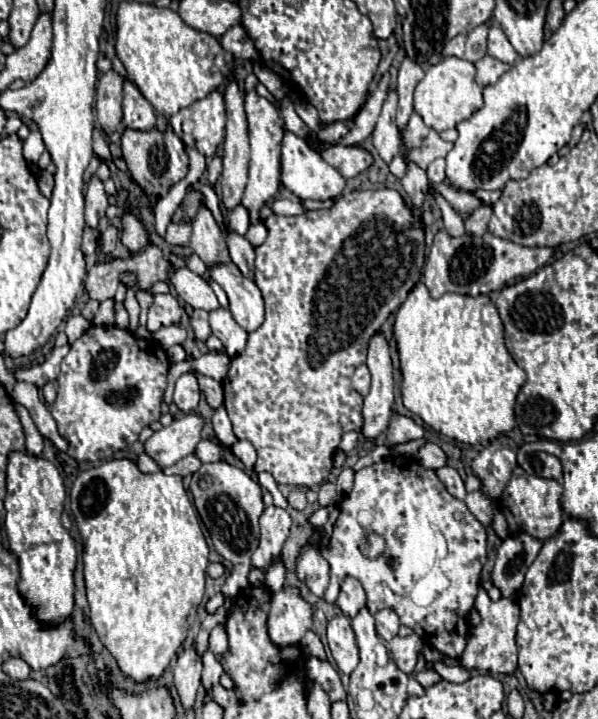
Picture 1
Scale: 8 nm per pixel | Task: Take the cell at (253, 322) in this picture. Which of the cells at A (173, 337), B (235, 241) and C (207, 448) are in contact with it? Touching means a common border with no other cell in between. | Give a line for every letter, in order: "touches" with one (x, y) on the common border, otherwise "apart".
A: apart
B: touches (241, 272)
C: apart

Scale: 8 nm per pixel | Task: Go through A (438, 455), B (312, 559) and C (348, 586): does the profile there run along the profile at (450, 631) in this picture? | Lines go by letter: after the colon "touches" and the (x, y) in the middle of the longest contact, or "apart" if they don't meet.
A: touches (424, 465)
B: touches (329, 568)
C: touches (360, 583)

